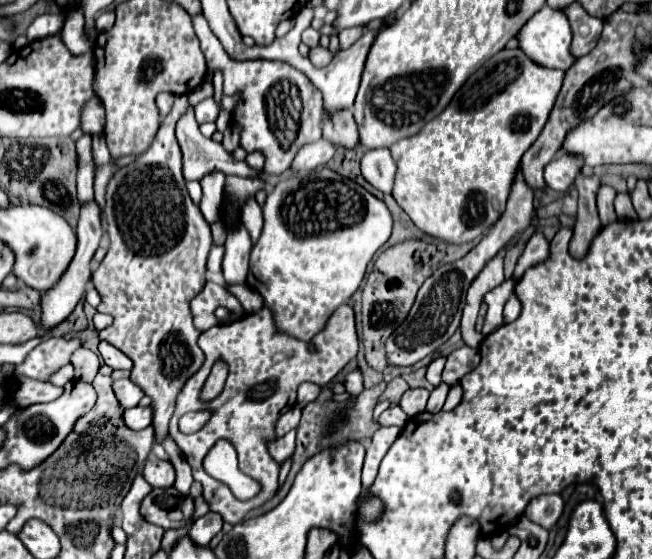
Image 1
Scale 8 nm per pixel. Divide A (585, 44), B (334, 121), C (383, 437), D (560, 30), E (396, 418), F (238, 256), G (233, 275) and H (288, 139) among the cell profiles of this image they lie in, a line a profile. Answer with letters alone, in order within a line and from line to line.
A
B
C
D
E
F G
H

